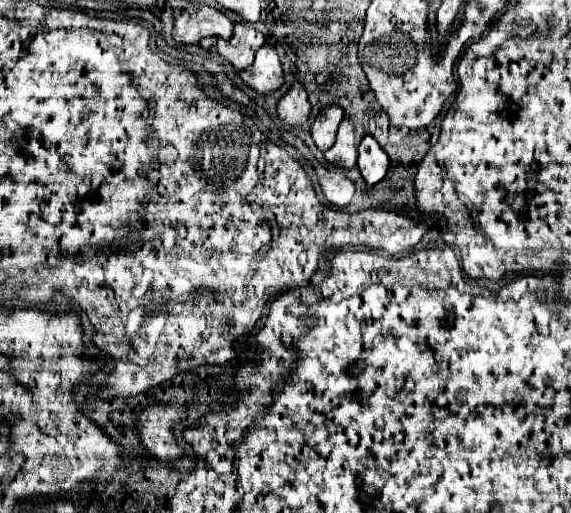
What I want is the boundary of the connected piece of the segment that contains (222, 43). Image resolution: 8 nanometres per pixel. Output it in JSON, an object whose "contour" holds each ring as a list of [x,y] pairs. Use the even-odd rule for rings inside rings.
{"contour":[[[234,23],[234,33],[232,39],[218,39],[216,41],[216,51],[232,61],[236,71],[242,71],[254,61],[256,49],[260,49],[266,43],[266,37],[248,25]]]}

